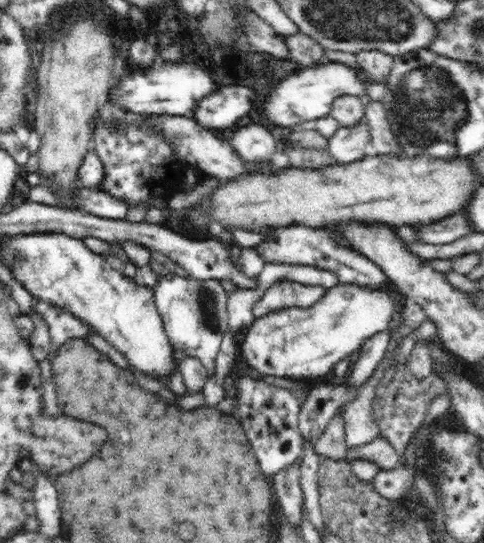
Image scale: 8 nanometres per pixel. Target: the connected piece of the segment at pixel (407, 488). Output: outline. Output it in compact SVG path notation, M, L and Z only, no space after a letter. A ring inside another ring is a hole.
M402 466L375 475L371 481L374 491L388 500L411 498L411 489L414 483L414 467Z

